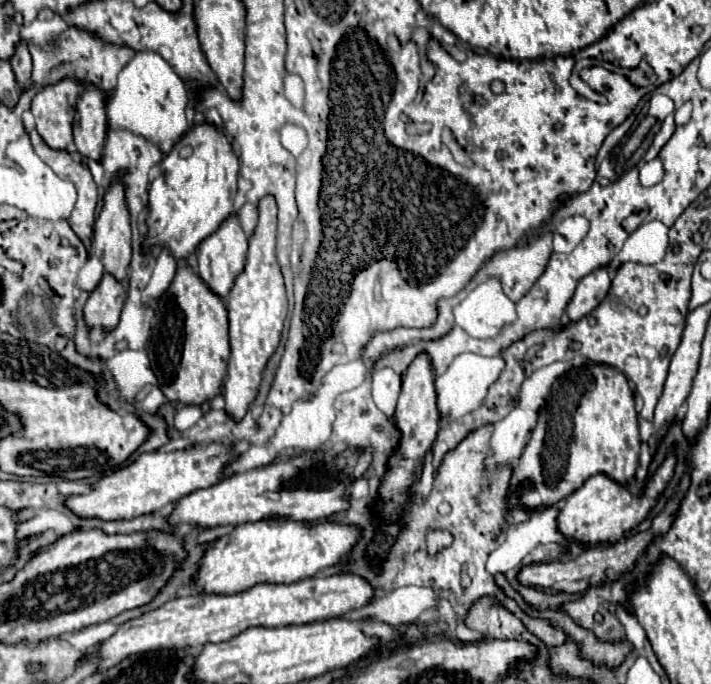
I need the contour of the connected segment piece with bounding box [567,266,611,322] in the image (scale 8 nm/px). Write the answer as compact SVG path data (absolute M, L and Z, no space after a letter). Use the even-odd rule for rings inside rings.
M605 266L587 274L579 282L579 286L575 290L575 296L567 306L567 316L571 318L571 322L589 314L607 296L609 288L611 288L611 276L609 276Z

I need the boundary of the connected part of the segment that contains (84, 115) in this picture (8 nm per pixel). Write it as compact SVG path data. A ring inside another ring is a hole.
M87 84L81 98L77 100L77 112L73 122L73 136L77 152L85 158L99 160L105 144L107 116L105 116L105 96L95 84Z

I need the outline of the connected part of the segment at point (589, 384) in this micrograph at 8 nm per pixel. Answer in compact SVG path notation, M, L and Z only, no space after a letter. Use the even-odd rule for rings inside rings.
M585 364L585 366L573 368L553 384L547 396L547 404L539 412L537 426L531 432L531 440L525 446L517 468L513 470L513 478L511 478L513 496L509 500L509 506L513 508L519 502L523 502L527 508L535 510L541 506L557 504L561 498L577 490L589 476L599 472L611 476L621 484L627 484L637 470L639 444L641 440L639 440L639 428L637 428L637 410L635 410L633 390L629 388L627 376L611 366ZM523 480L531 480L535 484L533 490L521 490L519 484Z

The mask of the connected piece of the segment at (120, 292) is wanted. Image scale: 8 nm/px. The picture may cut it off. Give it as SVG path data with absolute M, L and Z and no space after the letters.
M109 272L103 274L97 288L89 294L85 304L87 326L103 326L105 330L115 328L123 302L127 298L127 286L121 280L115 280Z

